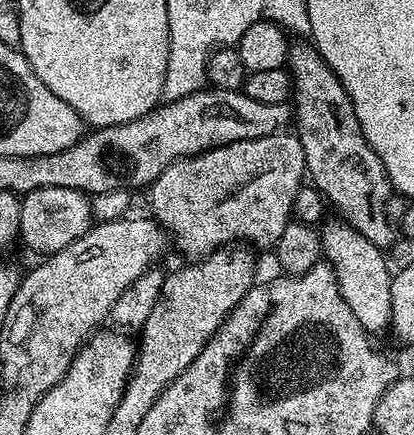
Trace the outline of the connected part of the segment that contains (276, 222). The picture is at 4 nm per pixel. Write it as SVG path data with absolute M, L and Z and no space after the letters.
M278 134L247 142L231 142L167 166L167 170L163 170L148 189L149 200L153 203L151 216L172 239L173 236L177 239L178 250L193 262L238 242L254 249L272 249L279 234L283 234L291 222L295 194L302 188L306 176L303 146L296 135Z

